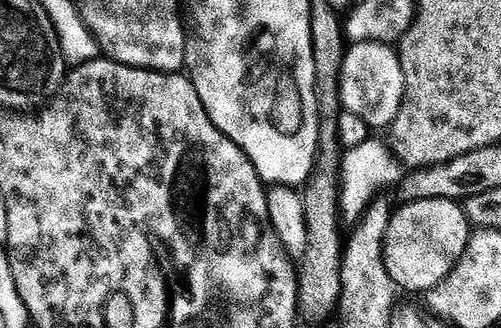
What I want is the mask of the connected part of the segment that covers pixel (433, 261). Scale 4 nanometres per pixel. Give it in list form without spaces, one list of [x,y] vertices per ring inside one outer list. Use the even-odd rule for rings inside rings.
[[[432,198],[419,202],[408,202],[399,207],[398,211],[396,209],[393,211],[386,233],[386,267],[399,291],[429,292],[450,277],[452,268],[460,260],[460,256],[463,256],[472,233],[470,217],[453,198]]]

